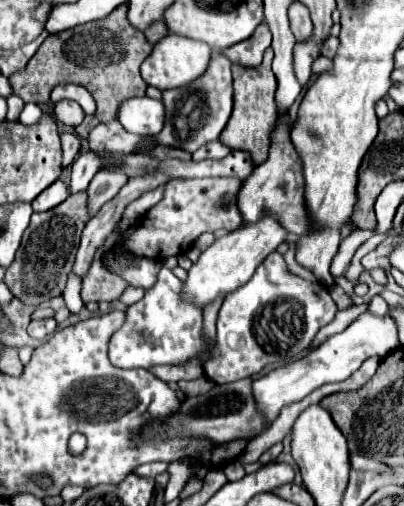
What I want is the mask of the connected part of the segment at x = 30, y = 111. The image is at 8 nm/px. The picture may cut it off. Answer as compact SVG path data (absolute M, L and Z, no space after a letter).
M26 104L22 114L20 114L20 122L24 126L32 126L32 124L38 124L42 118L42 110L36 106L36 104Z

